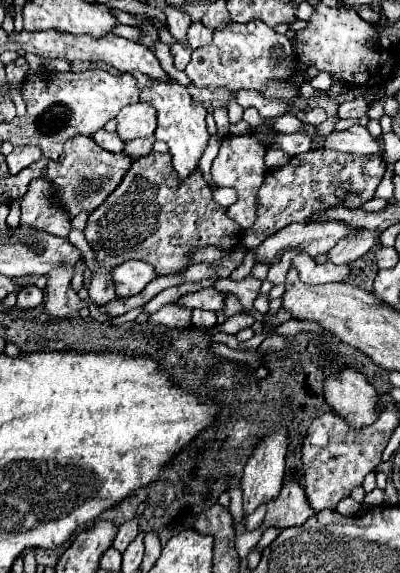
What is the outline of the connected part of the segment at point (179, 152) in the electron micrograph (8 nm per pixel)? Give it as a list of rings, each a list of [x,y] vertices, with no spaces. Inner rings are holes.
[[[154,80],[152,88],[144,90],[140,98],[142,98],[142,102],[156,108],[158,128],[154,132],[154,138],[168,144],[174,170],[178,172],[180,180],[186,180],[198,168],[198,160],[204,154],[208,140],[210,140],[208,126],[206,126],[206,108],[204,106],[192,106],[194,102],[190,102],[188,90],[174,80],[170,80],[170,82],[156,82]]]

